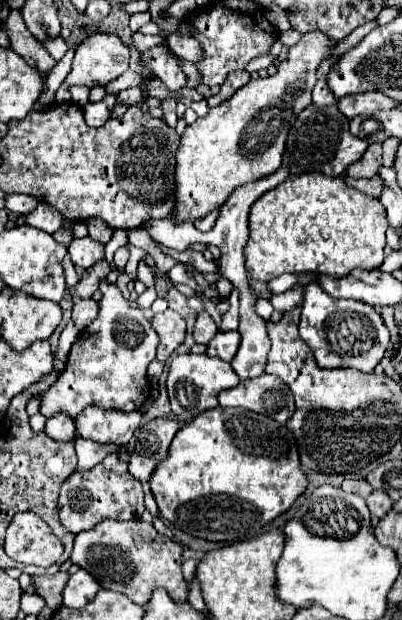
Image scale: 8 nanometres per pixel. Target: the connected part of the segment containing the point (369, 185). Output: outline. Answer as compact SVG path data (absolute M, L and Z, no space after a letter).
M344 176L344 182L348 186L352 186L352 188L356 188L356 190L364 192L364 194L370 194L372 198L378 198L380 192L382 192L382 182L376 176L374 178L360 178L360 180L354 180L350 176Z

